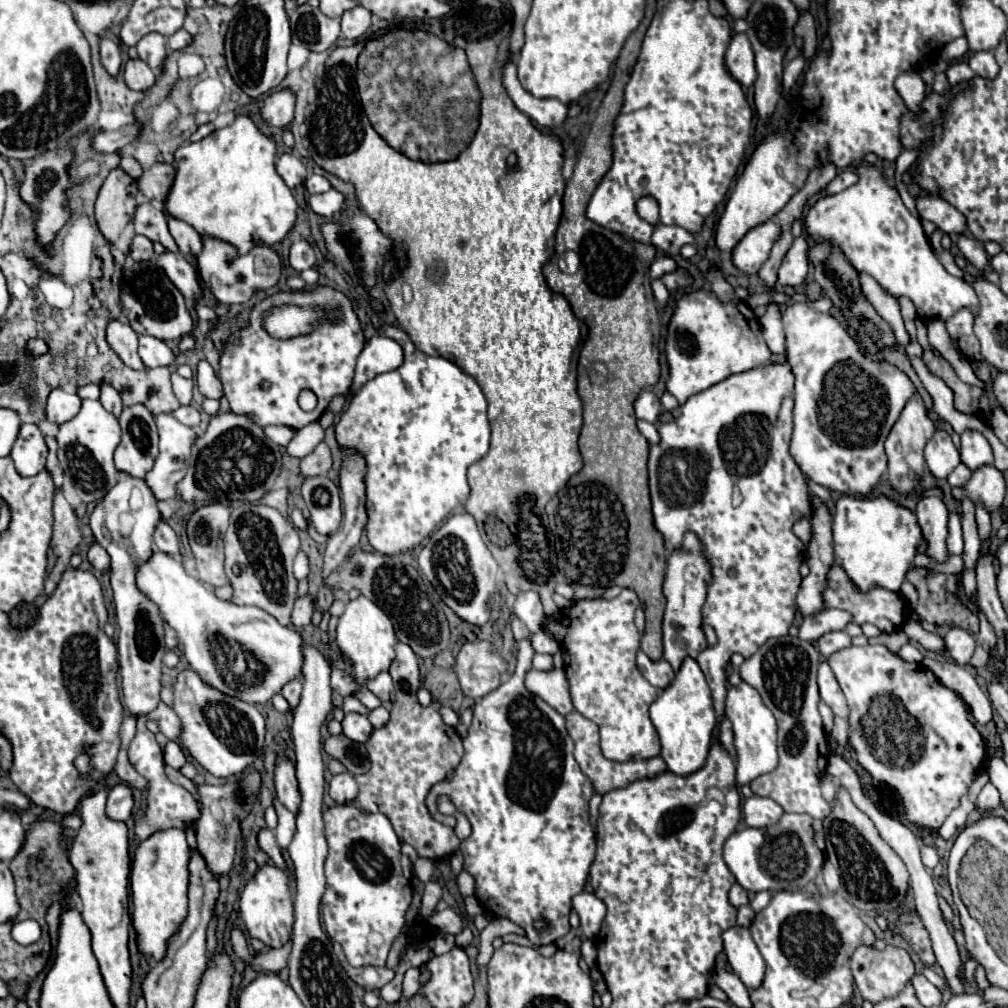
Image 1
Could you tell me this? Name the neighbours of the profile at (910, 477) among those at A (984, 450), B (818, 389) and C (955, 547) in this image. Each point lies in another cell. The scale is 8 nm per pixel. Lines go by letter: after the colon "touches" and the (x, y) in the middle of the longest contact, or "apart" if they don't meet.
A: apart
B: touches (890, 430)
C: apart

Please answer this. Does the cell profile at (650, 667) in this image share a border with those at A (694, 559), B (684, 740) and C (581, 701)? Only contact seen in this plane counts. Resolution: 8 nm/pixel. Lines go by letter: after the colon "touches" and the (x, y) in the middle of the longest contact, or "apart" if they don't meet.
A: touches (669, 664)
B: touches (669, 683)
C: touches (642, 674)

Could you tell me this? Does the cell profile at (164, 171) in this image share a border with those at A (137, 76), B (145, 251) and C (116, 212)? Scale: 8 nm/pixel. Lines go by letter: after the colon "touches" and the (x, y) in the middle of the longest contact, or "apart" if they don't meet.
A: apart
B: apart
C: touches (137, 187)

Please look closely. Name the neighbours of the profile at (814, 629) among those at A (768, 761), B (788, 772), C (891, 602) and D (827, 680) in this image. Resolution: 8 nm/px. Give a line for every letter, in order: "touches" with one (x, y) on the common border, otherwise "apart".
A: apart
B: touches (805, 639)
C: touches (841, 609)
D: apart

